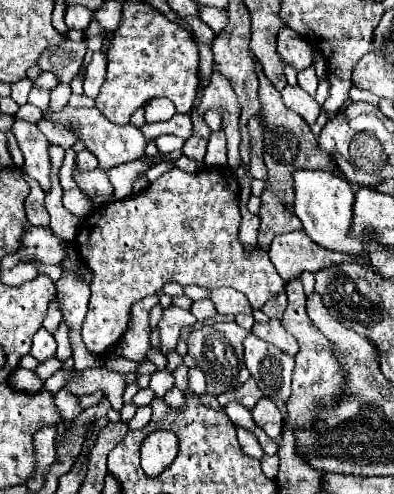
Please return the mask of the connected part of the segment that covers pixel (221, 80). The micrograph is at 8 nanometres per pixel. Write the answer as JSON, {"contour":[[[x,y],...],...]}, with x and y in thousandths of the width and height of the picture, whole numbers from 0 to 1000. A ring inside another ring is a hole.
{"contour":[[[548,142],[538,146],[533,170],[518,178],[518,194],[503,219],[513,219],[513,231],[528,223],[553,223],[563,231],[563,263],[574,271],[574,300],[579,300],[579,332],[589,344],[599,344],[614,332],[609,308],[604,308],[609,211],[604,211],[604,198],[594,194],[584,166]]]}

